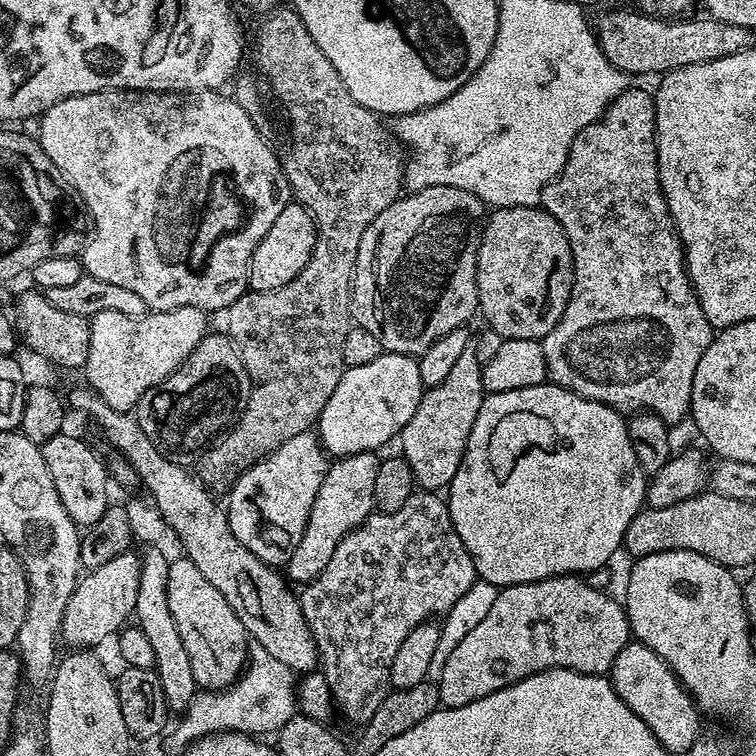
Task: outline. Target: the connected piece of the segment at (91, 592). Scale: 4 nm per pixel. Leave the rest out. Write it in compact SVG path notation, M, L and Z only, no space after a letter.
M132 550L118 554L118 558L110 558L103 566L85 571L76 581L74 594L70 594L66 602L59 639L63 643L65 640L72 650L92 650L103 640L111 641L135 613L139 573L140 558Z

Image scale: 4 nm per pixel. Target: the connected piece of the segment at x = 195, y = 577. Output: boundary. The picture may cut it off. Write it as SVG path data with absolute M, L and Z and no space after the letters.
M187 558L179 559L169 563L166 598L170 602L170 614L174 614L174 626L178 626L178 638L182 638L182 646L186 646L190 670L194 670L194 682L200 690L229 688L248 662L249 634L238 614L230 610L230 602L202 578L198 566Z

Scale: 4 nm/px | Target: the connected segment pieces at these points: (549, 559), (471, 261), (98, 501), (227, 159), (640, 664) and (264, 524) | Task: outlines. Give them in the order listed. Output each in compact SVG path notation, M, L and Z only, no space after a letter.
M545 382L538 386L526 386L522 390L506 390L485 395L482 410L478 410L478 418L474 418L474 430L470 430L470 438L466 442L466 454L462 454L462 466L458 466L458 474L454 474L447 486L446 499L454 530L458 530L474 562L477 577L497 586L507 586L538 582L555 576L574 576L598 571L608 560L604 552L621 551L630 522L634 522L641 508L645 507L648 482L649 477L644 468L638 466L638 458L634 458L628 421L621 413L602 402L582 398L562 386Z
M426 186L417 192L409 191L401 195L370 226L366 226L366 234L362 234L362 242L358 246L358 258L354 269L352 282L352 306L354 320L357 325L378 338L381 349L386 352L397 352L407 356L420 357L423 352L430 350L430 346L438 338L450 334L450 330L463 328L469 322L468 319L477 315L480 303L478 302L478 282L476 281L476 245L480 243L481 224L486 216L486 206L474 194L466 190L458 190L458 186Z
M71 431L60 432L54 438L40 445L40 453L46 462L46 470L50 470L50 478L54 478L54 490L58 490L58 498L62 498L62 506L66 506L66 514L81 529L90 527L108 509L108 484L110 477L105 461L84 440L71 436Z
M109 88L106 92L62 98L45 110L38 120L38 139L46 158L58 166L58 170L71 184L73 192L80 197L94 229L94 234L87 237L82 249L83 271L94 278L102 278L102 282L114 282L114 286L123 286L133 294L138 294L138 298L142 298L142 302L146 302L149 310L154 312L165 312L182 306L200 308L206 314L213 314L219 308L220 311L227 310L239 296L249 291L248 267L254 250L258 242L266 238L266 230L274 226L274 218L278 218L278 214L282 214L282 210L290 203L288 180L280 169L280 160L271 144L254 126L250 114L246 114L246 110L242 110L242 106L238 106L231 95L220 95L224 94L216 90L134 92L127 88Z
M629 642L622 650L618 650L618 658L614 658L614 666L610 679L618 698L650 726L650 734L658 738L658 742L668 753L686 754L702 735L700 719L702 713L696 707L695 700L680 684L680 679L670 670L670 666L654 650L645 644Z
M311 431L294 434L263 460L257 460L237 478L227 493L226 511L234 538L262 562L287 565L288 556L298 542L302 542L310 506L314 506L318 486L322 486L322 478L326 478L329 467L330 457L320 444L319 435Z

